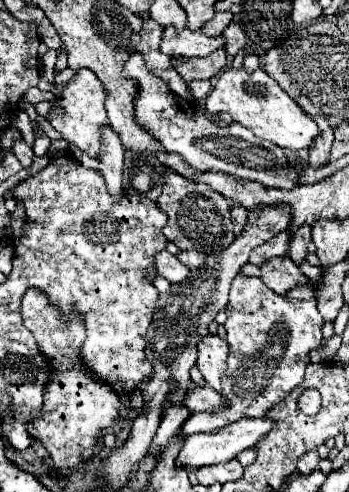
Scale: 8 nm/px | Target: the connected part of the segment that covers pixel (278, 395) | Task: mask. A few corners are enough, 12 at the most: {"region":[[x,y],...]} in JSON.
{"region":[[315,281],[229,293],[225,407],[185,437],[263,417],[323,341]]}

